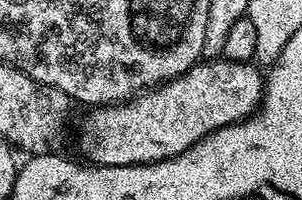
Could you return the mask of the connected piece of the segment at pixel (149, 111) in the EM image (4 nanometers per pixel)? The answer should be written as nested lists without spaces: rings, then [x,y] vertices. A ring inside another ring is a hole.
[[[200,60],[170,82],[113,106],[91,109],[82,122],[78,146],[100,166],[135,166],[176,156],[214,130],[249,118],[258,109],[264,74],[257,68],[253,61]]]

